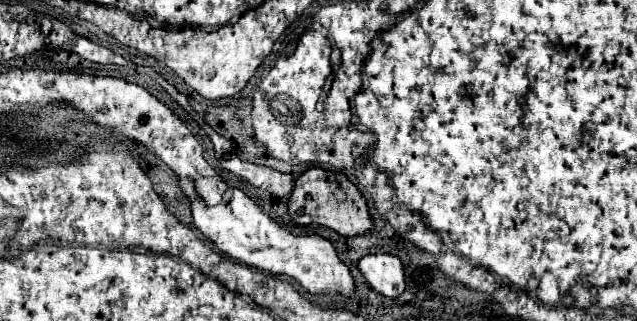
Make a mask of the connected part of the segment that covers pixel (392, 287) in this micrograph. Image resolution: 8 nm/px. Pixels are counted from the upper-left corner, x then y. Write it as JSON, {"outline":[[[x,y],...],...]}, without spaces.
{"outline":[[[369,254],[359,260],[359,270],[365,276],[367,284],[387,296],[397,298],[405,290],[405,274],[403,264],[393,254]]]}

